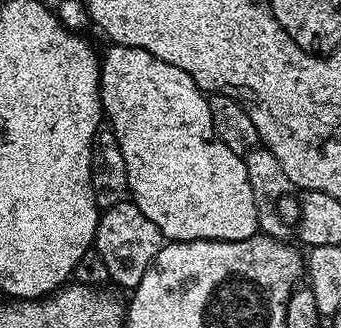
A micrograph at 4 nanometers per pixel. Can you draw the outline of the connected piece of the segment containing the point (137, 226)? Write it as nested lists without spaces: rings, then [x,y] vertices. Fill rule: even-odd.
[[[125,201],[107,208],[101,214],[100,223],[96,226],[94,250],[106,265],[108,278],[113,284],[116,282],[120,287],[134,289],[138,281],[142,281],[146,269],[150,269],[154,257],[158,257],[165,242],[158,225],[154,225],[154,221],[150,221],[150,217],[146,217],[136,203]]]

